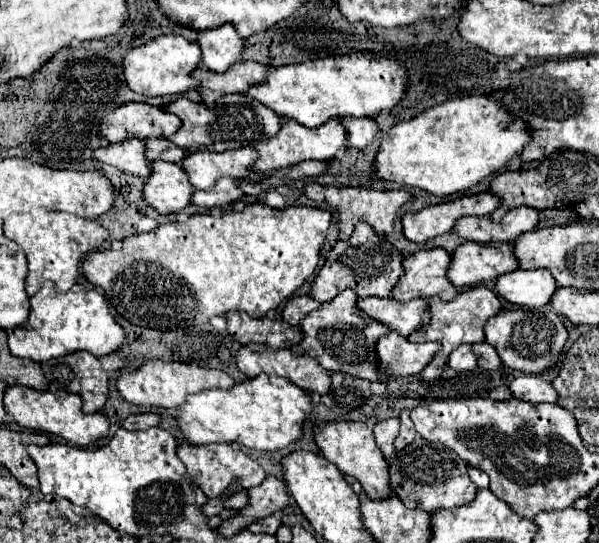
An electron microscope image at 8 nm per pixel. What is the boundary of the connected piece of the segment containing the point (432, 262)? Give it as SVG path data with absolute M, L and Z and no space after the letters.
M422 248L402 260L404 274L392 290L392 298L406 302L414 298L438 296L440 300L450 300L458 292L446 278L446 266L450 264L450 254L442 248Z

